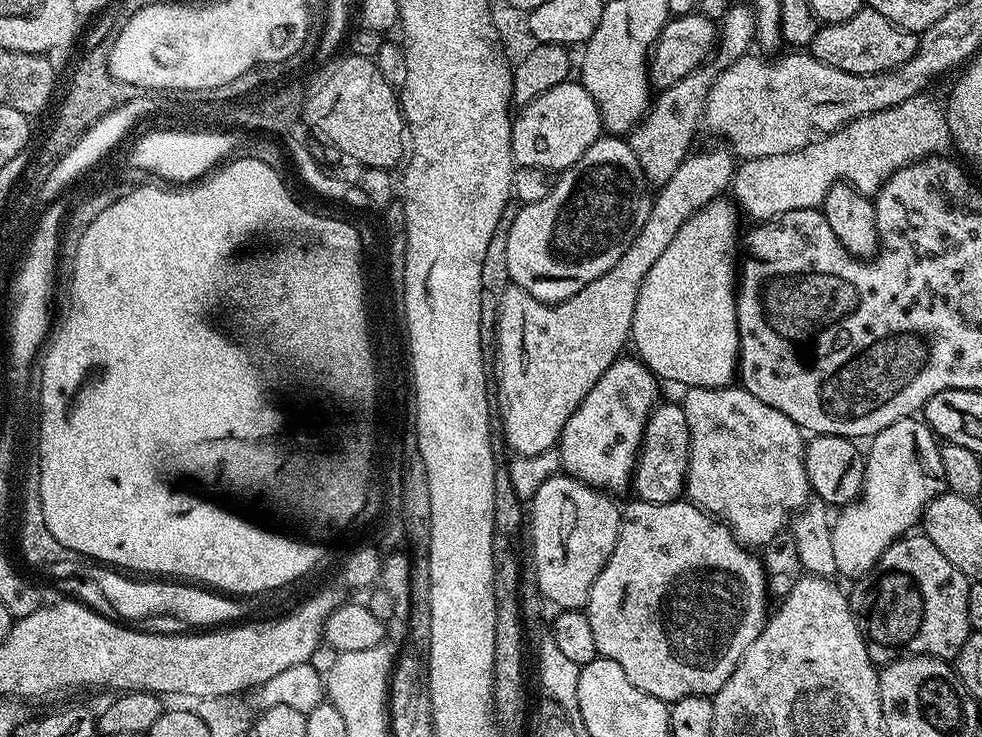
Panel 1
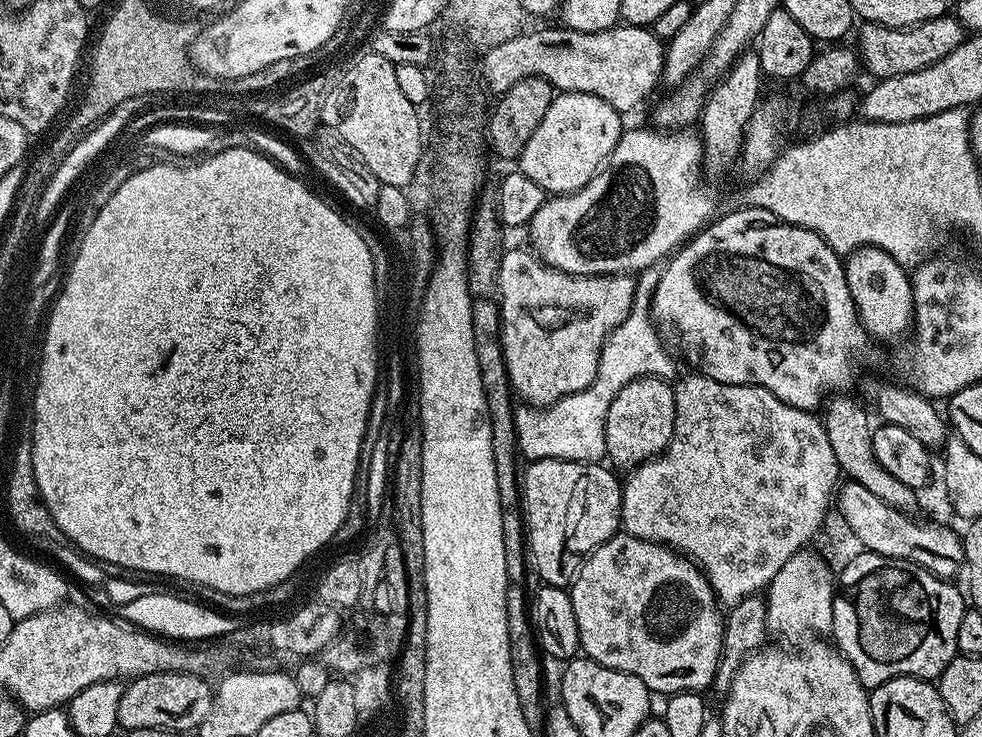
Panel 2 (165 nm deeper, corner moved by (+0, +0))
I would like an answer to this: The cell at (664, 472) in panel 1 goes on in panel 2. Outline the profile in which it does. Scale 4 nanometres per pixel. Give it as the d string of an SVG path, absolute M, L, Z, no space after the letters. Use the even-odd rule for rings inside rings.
M643 376L634 378L610 402L610 410L606 414L606 460L613 469L631 470L639 464L653 460L655 456L661 456L672 441L672 435L676 432L676 393L673 385L660 376Z

